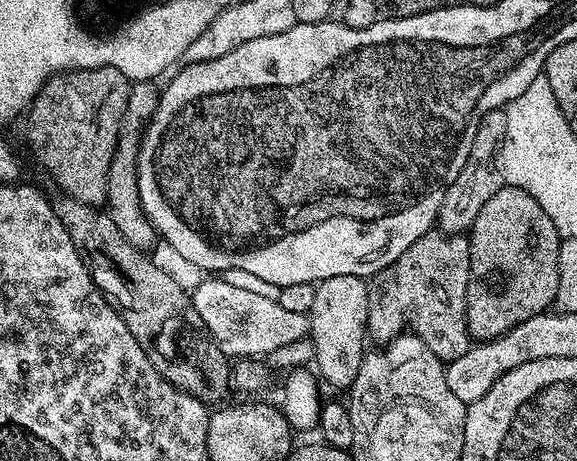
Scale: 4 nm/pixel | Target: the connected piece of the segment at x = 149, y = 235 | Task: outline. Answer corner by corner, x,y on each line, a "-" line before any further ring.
133,81
128,88
128,99
126,100
126,112
120,125
118,144
114,148
114,156
110,160
108,172
108,200
106,213
118,224
118,232
130,240
140,250
151,251
151,246
158,242
158,235
150,220
144,214
144,209
138,196
138,182
136,180
136,156
140,147
140,138
146,129
148,119
154,116
156,105
160,99
161,87
155,81
146,82

